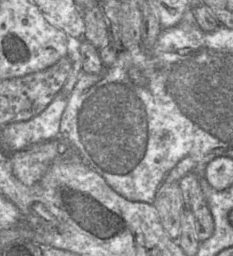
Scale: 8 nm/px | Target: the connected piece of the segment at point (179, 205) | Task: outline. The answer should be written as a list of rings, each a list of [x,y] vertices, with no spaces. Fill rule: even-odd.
[[[163,181],[156,192],[153,206],[167,234],[177,240],[180,235],[181,215],[186,207],[178,182]]]

